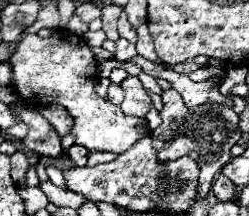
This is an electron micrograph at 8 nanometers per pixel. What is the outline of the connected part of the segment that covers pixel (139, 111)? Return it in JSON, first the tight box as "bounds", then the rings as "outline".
{"bounds":[122,77,152,117],"outline":[[[126,77],[122,81],[122,89],[124,89],[124,101],[122,101],[122,111],[134,117],[146,117],[146,113],[152,109],[148,91],[144,89],[144,85],[140,83],[138,77]]]}

